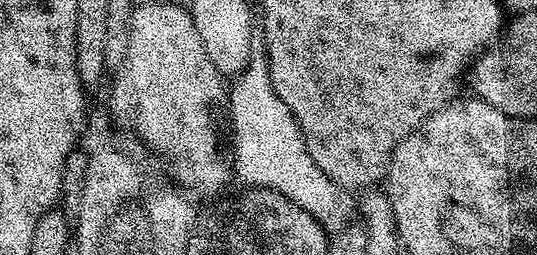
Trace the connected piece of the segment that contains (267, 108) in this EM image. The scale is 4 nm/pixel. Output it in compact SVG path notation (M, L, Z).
M255 23L252 27L252 39L250 40L250 54L248 55L248 63L244 67L244 71L239 73L233 82L232 88L228 93L228 125L234 128L234 145L232 144L232 169L240 180L246 181L247 186L257 187L259 189L271 189L276 191L282 197L287 197L297 209L303 209L309 217L315 219L327 219L334 213L334 208L338 205L339 186L332 183L332 179L328 179L328 175L324 175L324 171L320 171L320 167L316 167L316 163L312 163L312 155L308 155L308 147L304 143L304 135L300 131L300 127L296 123L296 119L292 115L292 111L288 111L288 103L284 103L284 99L280 99L280 95L276 95L276 91L272 87L272 75L268 71L268 47L266 46L266 32L263 31L261 24Z

